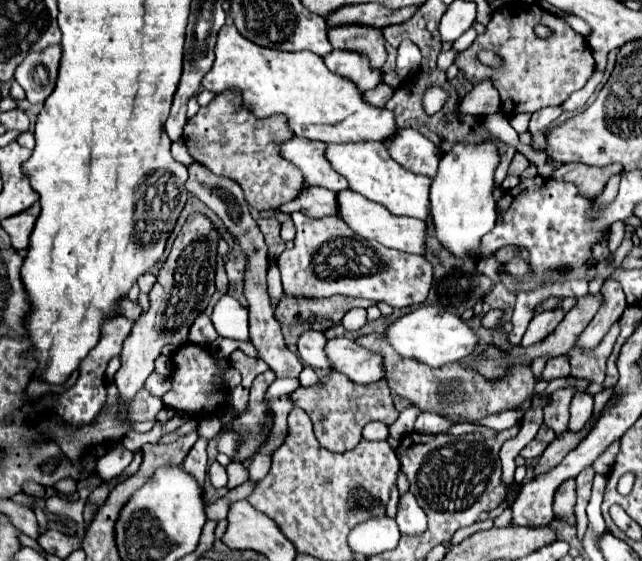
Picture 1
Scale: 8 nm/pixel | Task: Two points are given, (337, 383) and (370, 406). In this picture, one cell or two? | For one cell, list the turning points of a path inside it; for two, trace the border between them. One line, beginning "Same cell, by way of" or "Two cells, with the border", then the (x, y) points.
Same cell, by way of (356, 400)

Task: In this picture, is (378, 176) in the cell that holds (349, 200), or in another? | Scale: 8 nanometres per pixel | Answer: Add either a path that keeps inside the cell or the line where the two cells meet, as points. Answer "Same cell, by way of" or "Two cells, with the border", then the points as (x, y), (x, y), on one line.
Two cells, with the border (350, 189), (365, 196), (368, 200), (382, 204), (393, 215), (407, 216), (426, 221)

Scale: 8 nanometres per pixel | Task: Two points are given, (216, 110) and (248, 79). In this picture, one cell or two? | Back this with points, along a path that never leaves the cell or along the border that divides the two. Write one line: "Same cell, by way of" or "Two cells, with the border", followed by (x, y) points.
Two cells, with the border (215, 95), (229, 89), (238, 89), (243, 96), (244, 104), (248, 105), (249, 109), (252, 109), (252, 112), (258, 118), (266, 118)

